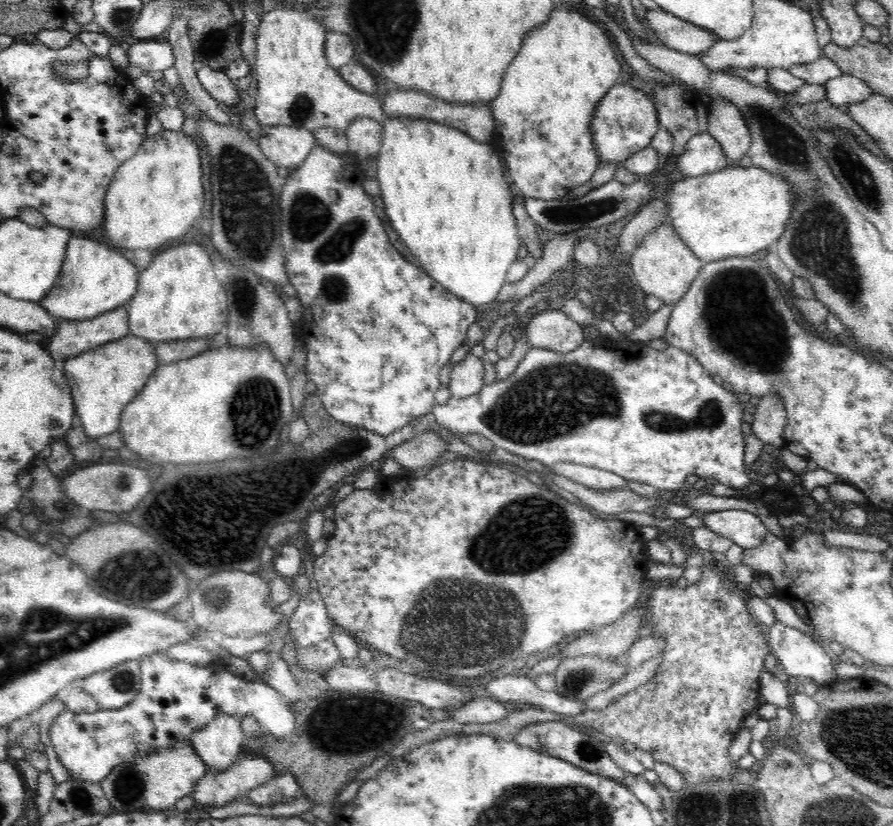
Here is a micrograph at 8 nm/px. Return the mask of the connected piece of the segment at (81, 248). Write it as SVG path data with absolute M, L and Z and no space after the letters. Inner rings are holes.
M78 233L70 237L62 263L61 274L57 278L56 284L50 289L50 292L46 292L46 296L40 300L40 305L44 307L52 317L58 320L82 321L94 319L103 313L126 306L130 300L134 298L137 287L139 286L138 271L138 267L128 258L125 258L122 253L109 249L103 241L90 239ZM66 276L70 276L72 282L64 284Z

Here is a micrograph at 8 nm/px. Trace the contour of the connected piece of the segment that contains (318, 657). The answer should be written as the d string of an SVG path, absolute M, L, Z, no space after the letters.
M326 639L310 648L296 651L299 667L302 667L304 671L315 671L319 674L335 667L338 658L340 658L340 651L332 639Z

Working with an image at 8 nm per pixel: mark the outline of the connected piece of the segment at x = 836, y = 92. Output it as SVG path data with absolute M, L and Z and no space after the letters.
M852 75L834 77L823 85L826 87L825 99L845 113L850 104L862 102L873 94L863 80Z

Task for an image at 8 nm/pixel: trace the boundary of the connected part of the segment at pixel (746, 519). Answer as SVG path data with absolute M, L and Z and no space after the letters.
M744 509L706 513L703 516L703 526L724 538L729 538L743 550L760 546L770 533L758 516Z

